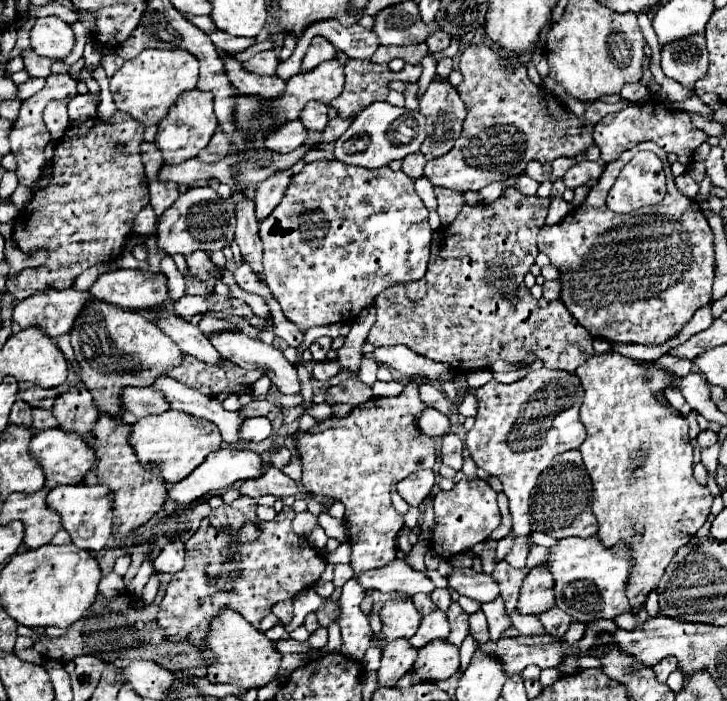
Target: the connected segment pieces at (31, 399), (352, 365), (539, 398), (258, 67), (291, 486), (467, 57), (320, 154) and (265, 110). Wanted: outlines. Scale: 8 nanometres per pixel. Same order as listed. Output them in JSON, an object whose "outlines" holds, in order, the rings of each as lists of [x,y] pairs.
{"outlines":[[[[57,388],[57,390],[23,390],[23,392],[19,392],[19,398],[25,400],[31,408],[51,410],[55,398],[61,396],[63,392],[65,392],[65,388]]],[[[369,306],[351,324],[351,332],[345,338],[345,346],[337,352],[339,364],[343,364],[353,374],[359,372],[361,360],[363,360],[363,344],[365,344],[367,334],[369,334],[369,330],[371,330],[373,324],[375,324],[375,310],[373,310],[373,306]]],[[[539,368],[513,384],[499,384],[491,380],[489,384],[481,386],[475,396],[479,398],[479,412],[475,416],[475,426],[467,434],[467,450],[479,468],[503,482],[503,492],[509,498],[515,536],[513,548],[505,560],[513,568],[525,568],[531,532],[529,492],[537,484],[537,476],[557,454],[583,444],[585,428],[579,420],[583,388],[575,374]]],[[[269,50],[269,52],[259,52],[241,64],[243,64],[243,70],[253,74],[275,74],[279,66],[279,58],[275,56],[273,50]]],[[[271,466],[261,478],[247,480],[241,484],[241,494],[253,496],[253,498],[261,498],[265,494],[271,494],[277,498],[287,498],[287,496],[293,496],[297,492],[299,492],[297,484],[275,466]]],[[[483,42],[469,44],[463,50],[461,60],[459,60],[459,70],[463,74],[463,82],[457,86],[457,92],[469,110],[467,120],[465,120],[465,132],[461,132],[461,138],[457,138],[457,146],[453,146],[453,150],[445,154],[445,158],[431,160],[425,166],[425,178],[429,178],[433,186],[445,186],[457,192],[467,192],[467,190],[477,192],[491,182],[519,176],[525,172],[531,160],[545,164],[561,156],[575,158],[577,154],[585,154],[585,150],[593,146],[595,124],[601,122],[605,114],[619,112],[625,106],[625,104],[595,102],[585,110],[583,116],[577,118],[559,98],[555,98],[555,94],[551,94],[543,86],[537,86],[529,80],[527,68],[523,62],[517,60],[517,56],[501,56],[499,50]]],[[[314,149],[310,153],[309,151],[304,155],[302,158],[305,163],[309,163],[316,161],[316,160],[334,160],[334,154],[331,151],[321,150],[321,149]]],[[[333,58],[333,60],[327,60],[323,64],[319,64],[315,70],[311,72],[301,72],[297,76],[293,76],[289,82],[287,82],[287,88],[285,88],[285,94],[277,100],[257,100],[253,96],[235,96],[235,102],[237,102],[237,110],[235,110],[235,124],[241,128],[241,132],[247,136],[247,138],[253,138],[253,140],[261,140],[265,132],[269,130],[275,130],[277,126],[289,122],[289,120],[295,120],[299,118],[303,106],[309,102],[309,100],[319,100],[323,104],[329,104],[333,98],[337,98],[341,92],[343,92],[343,84],[345,84],[345,74],[343,74],[343,64]]]]}

